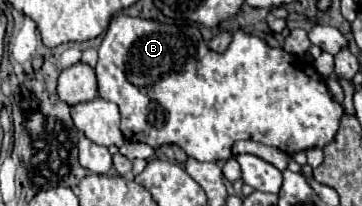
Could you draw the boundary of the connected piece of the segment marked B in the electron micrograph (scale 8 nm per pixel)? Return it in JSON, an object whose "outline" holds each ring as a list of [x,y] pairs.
{"outline":[[[115,16],[99,46],[95,74],[99,96],[119,106],[121,132],[129,142],[143,142],[153,150],[159,150],[165,144],[175,144],[199,162],[231,158],[231,146],[237,140],[255,140],[279,148],[285,154],[303,152],[315,146],[323,148],[337,134],[343,116],[343,106],[333,100],[325,80],[309,62],[287,54],[283,48],[271,48],[261,38],[243,30],[233,34],[229,48],[223,54],[215,54],[207,48],[195,24],[179,26],[177,42],[177,26]]]}

